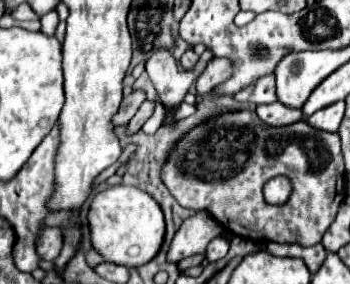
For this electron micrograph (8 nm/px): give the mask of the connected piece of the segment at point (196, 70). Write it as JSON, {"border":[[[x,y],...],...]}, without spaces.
{"border":[[[157,51],[151,55],[151,59],[147,61],[147,75],[153,81],[159,101],[165,107],[165,125],[173,127],[177,123],[177,119],[173,117],[173,113],[177,111],[177,107],[183,103],[183,97],[187,95],[189,87],[193,85],[193,81],[199,77],[199,73],[205,69],[207,61],[211,59],[211,53],[203,53],[203,57],[199,59],[199,63],[189,69],[189,71],[181,71],[177,67],[177,61],[173,57],[171,51]]]}

